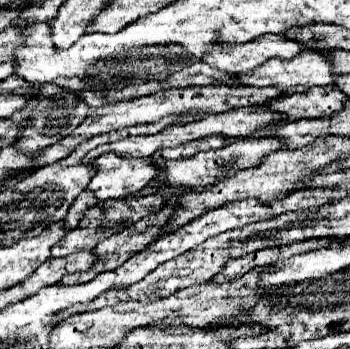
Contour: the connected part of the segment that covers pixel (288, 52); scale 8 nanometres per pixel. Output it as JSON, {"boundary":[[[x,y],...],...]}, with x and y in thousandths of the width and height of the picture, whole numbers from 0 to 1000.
{"boundary":[[[760,97],[711,123],[694,123],[689,135],[654,135],[654,140],[609,135],[609,146],[591,146],[574,163],[574,175],[586,175],[591,186],[626,203],[677,215],[677,209],[734,198],[740,186],[751,186],[774,166],[837,169],[860,146],[866,140],[849,117],[791,106],[786,97]]]}

